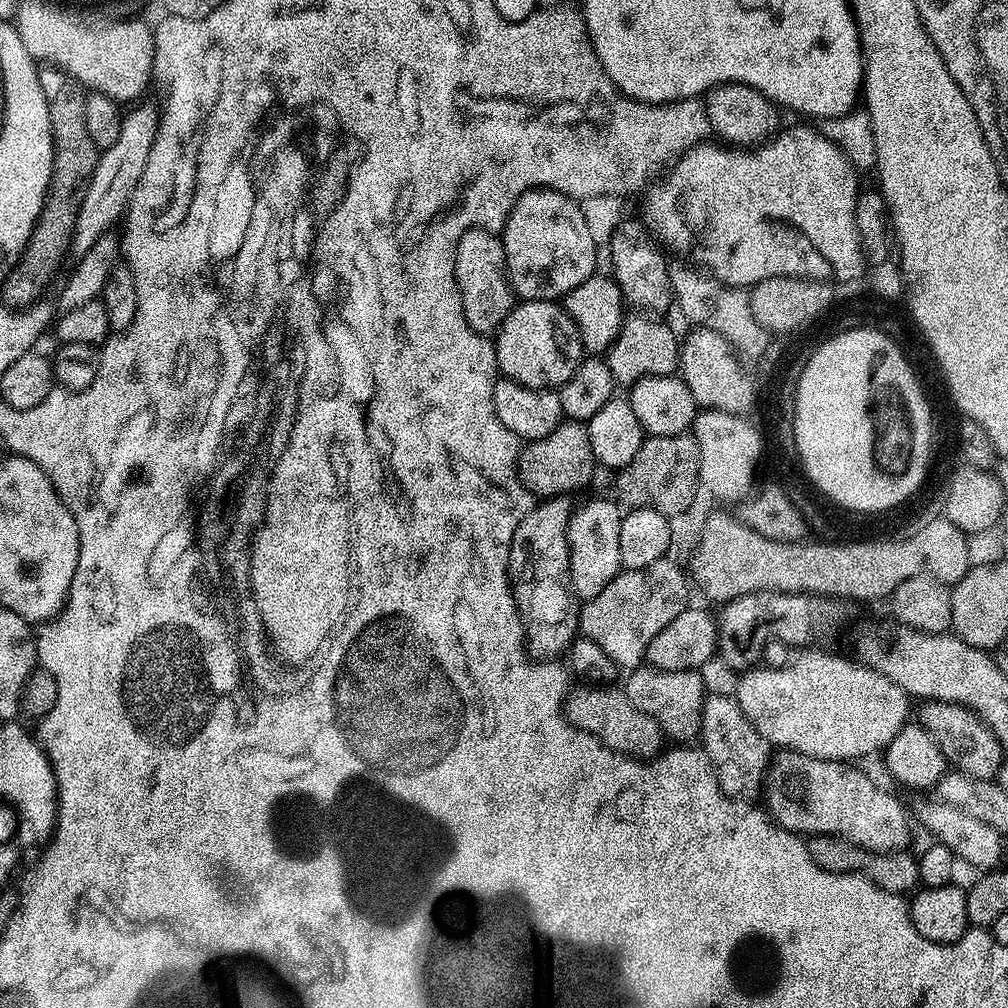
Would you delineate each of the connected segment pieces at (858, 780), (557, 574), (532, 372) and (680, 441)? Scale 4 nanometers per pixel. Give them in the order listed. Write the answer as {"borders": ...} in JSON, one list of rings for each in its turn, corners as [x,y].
{"borders":[[[[777,751],[768,765],[762,800],[768,803],[767,815],[787,832],[841,836],[871,852],[902,852],[912,840],[912,828],[899,798],[842,760],[819,760],[801,752]]],[[[568,496],[541,499],[529,510],[526,518],[518,522],[518,530],[514,530],[514,538],[510,546],[508,579],[511,581],[512,596],[516,599],[516,608],[520,612],[520,621],[524,627],[524,643],[529,656],[537,661],[555,661],[563,657],[568,651],[568,645],[578,635],[578,597],[572,591],[572,575],[568,557],[568,520],[574,511],[574,504],[570,501]]],[[[551,300],[517,303],[494,334],[494,343],[499,375],[527,388],[559,389],[582,359],[580,335],[574,322],[559,303]]],[[[691,434],[648,436],[638,454],[634,454],[634,458],[630,458],[627,466],[619,469],[615,476],[615,495],[625,509],[649,508],[667,517],[682,514],[700,486],[700,448]]]]}

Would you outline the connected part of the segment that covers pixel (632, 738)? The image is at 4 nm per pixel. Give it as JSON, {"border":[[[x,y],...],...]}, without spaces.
{"border":[[[580,686],[569,691],[564,702],[564,717],[574,725],[581,734],[596,737],[608,748],[622,752],[633,760],[654,760],[660,755],[666,744],[663,730],[619,687],[616,686]]]}

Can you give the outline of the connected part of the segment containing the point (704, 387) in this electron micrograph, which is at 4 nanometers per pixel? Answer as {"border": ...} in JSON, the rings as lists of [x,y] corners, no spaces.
{"border":[[[693,327],[680,344],[678,372],[686,382],[690,394],[694,394],[701,409],[713,408],[726,414],[744,416],[756,404],[756,376],[751,372],[739,352],[714,330]]]}

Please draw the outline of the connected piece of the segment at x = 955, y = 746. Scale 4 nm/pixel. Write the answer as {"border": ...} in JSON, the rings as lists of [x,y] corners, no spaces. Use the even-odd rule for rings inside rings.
{"border":[[[930,700],[923,705],[918,716],[918,723],[938,742],[942,754],[965,776],[973,776],[979,780],[991,780],[1005,763],[1006,749],[1000,745],[996,735],[990,731],[980,716],[974,714],[966,706],[951,704],[941,700]]]}

